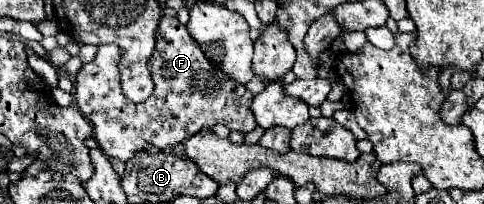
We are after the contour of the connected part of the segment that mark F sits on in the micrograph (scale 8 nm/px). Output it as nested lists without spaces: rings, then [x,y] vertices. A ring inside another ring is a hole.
[[[164,16],[156,28],[156,48],[148,60],[154,92],[142,104],[134,104],[122,96],[112,82],[112,58],[102,60],[102,52],[112,52],[112,46],[98,46],[96,58],[84,64],[76,74],[74,90],[78,110],[94,126],[92,136],[98,142],[98,148],[110,158],[128,162],[132,154],[144,150],[148,142],[166,150],[214,124],[224,124],[236,132],[252,132],[256,128],[250,110],[252,94],[244,86],[236,86],[236,82],[226,82],[224,74],[208,64],[200,46],[196,46],[186,26],[176,18]]]

